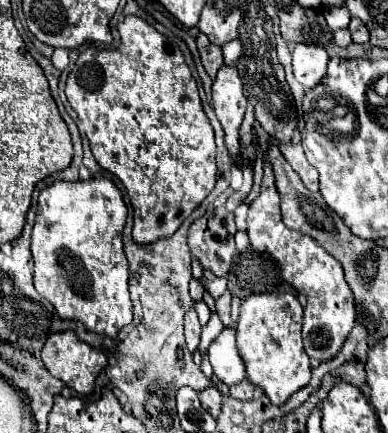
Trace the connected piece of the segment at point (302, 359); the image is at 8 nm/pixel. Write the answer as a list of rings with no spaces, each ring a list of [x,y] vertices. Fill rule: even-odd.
[[[289,292],[251,294],[241,304],[241,316],[237,322],[237,346],[245,360],[247,380],[269,396],[277,406],[285,404],[287,398],[311,380],[309,356],[303,350],[301,340],[303,306]]]

